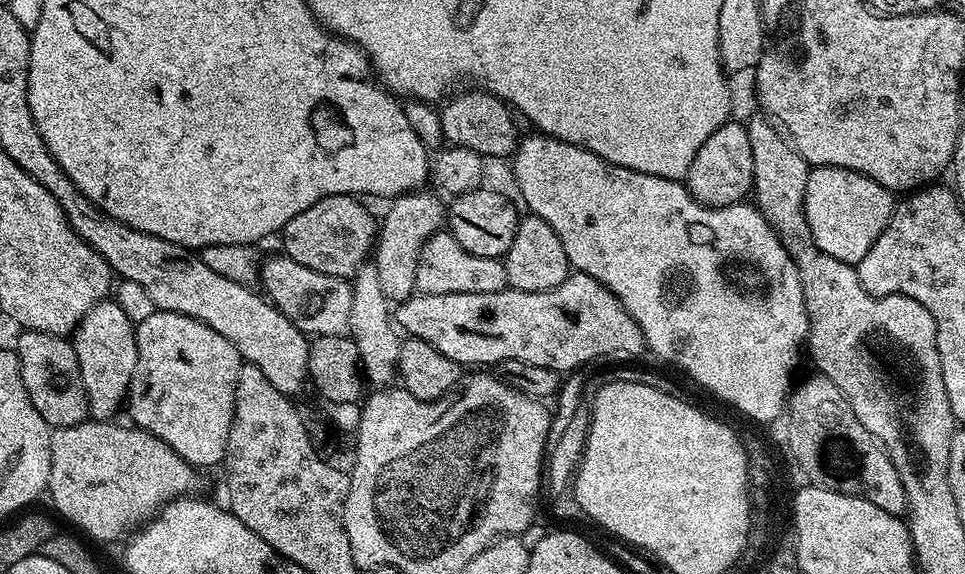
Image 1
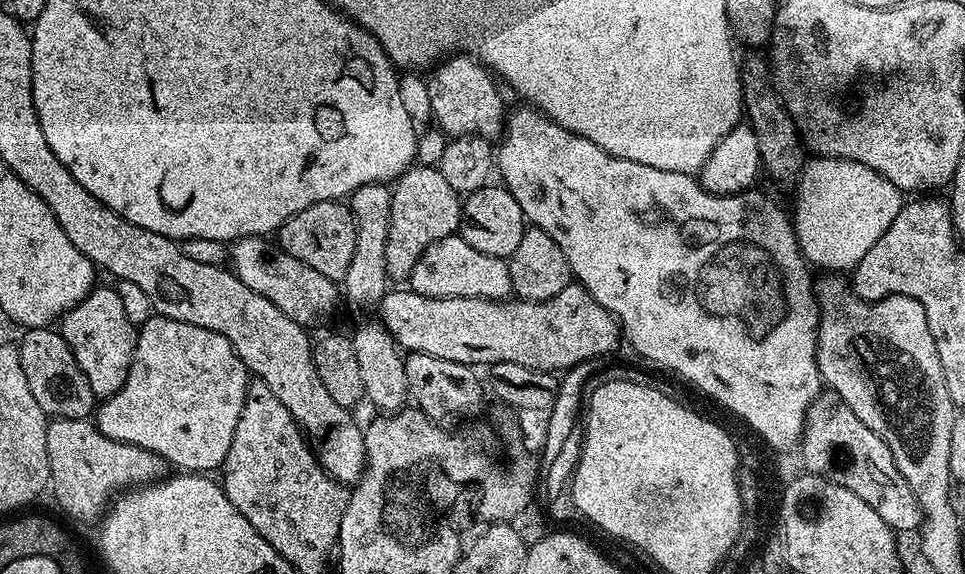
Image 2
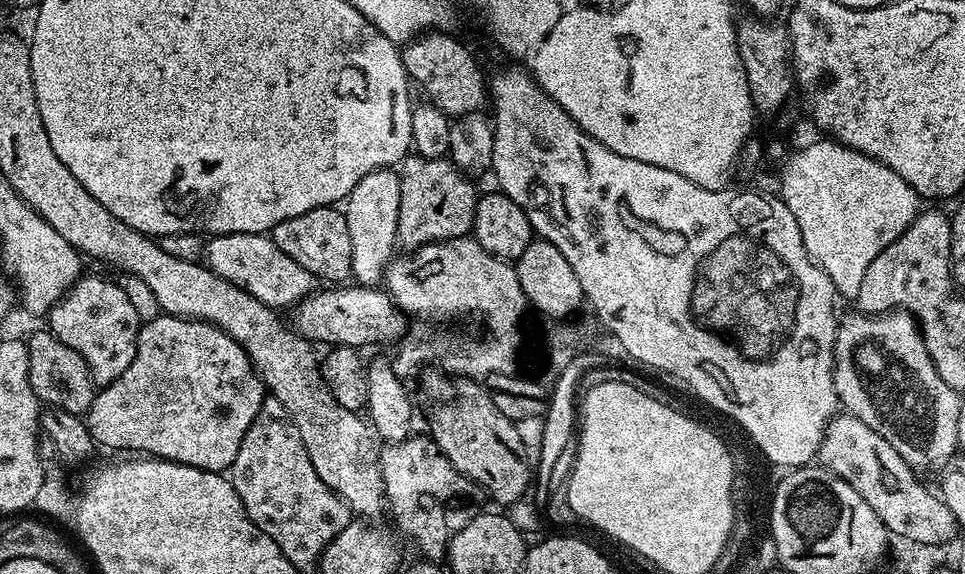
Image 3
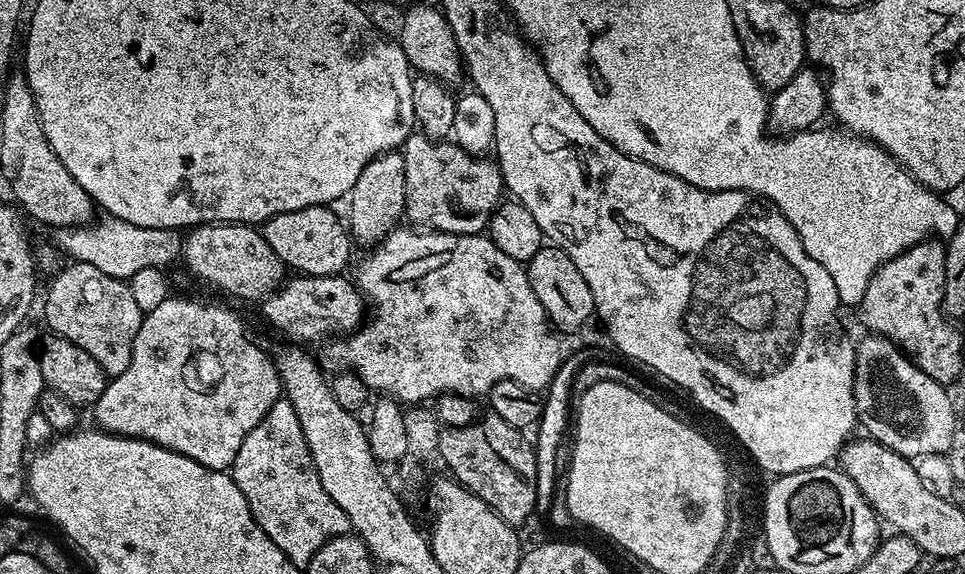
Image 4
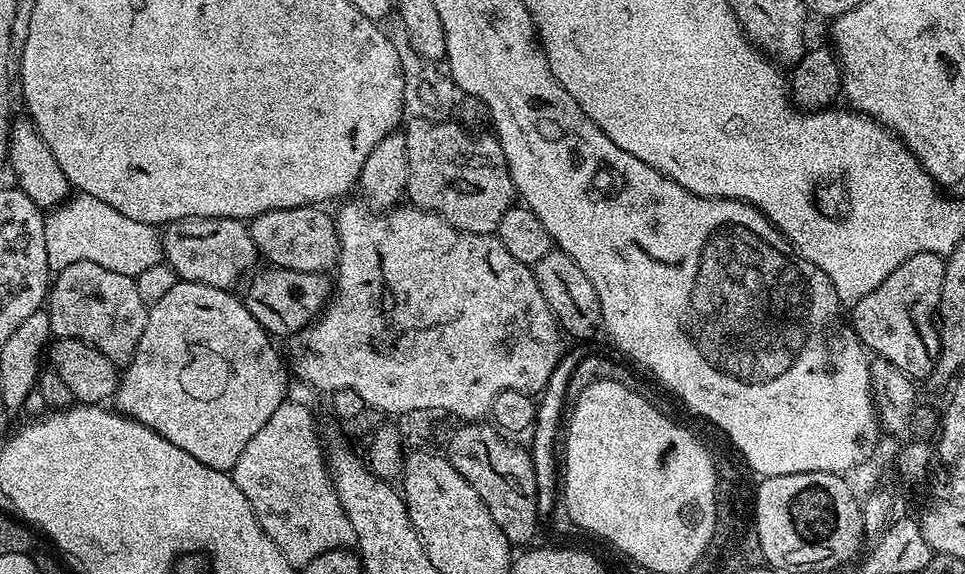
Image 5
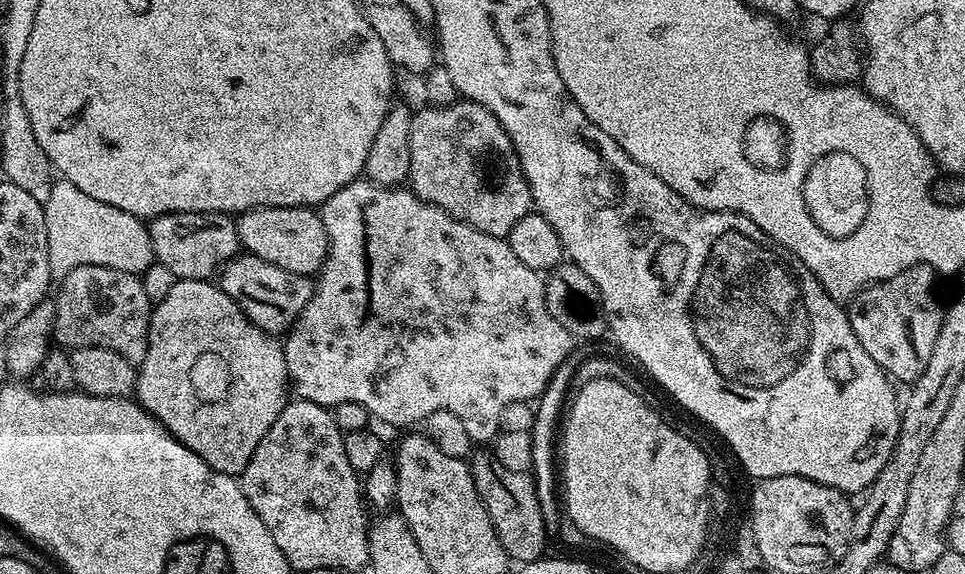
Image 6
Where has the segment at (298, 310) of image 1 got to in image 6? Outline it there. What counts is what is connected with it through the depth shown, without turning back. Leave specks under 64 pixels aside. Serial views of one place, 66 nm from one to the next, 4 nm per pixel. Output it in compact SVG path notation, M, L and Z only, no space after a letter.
M171 212L151 217L147 227L155 263L166 266L177 280L212 280L218 269L241 251L235 219L227 212Z

